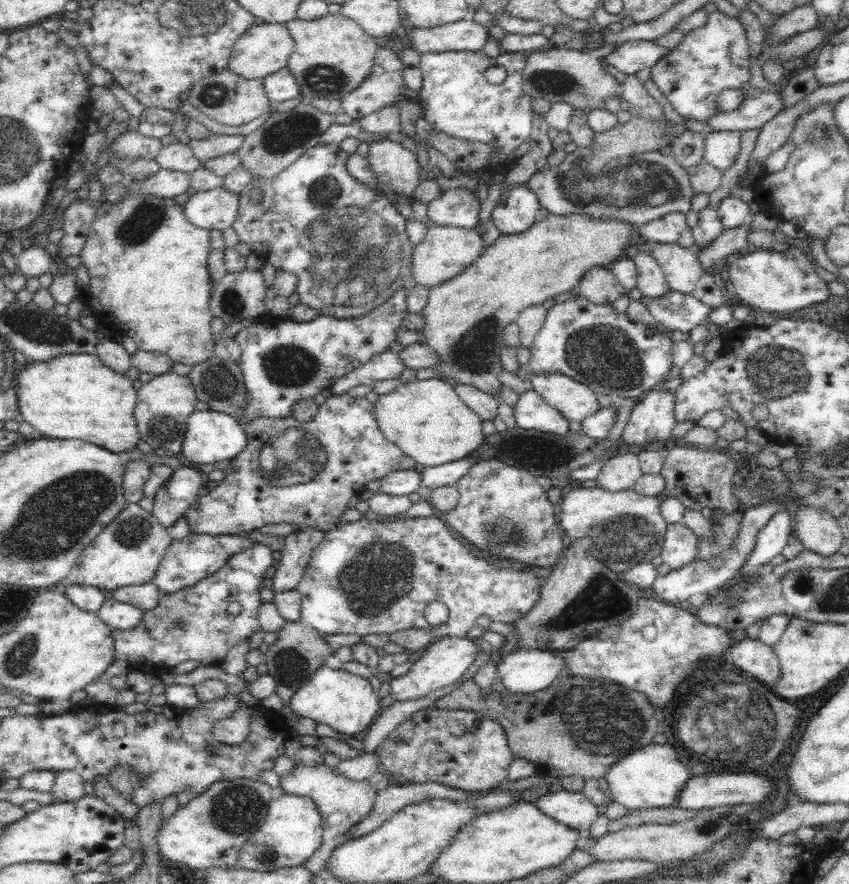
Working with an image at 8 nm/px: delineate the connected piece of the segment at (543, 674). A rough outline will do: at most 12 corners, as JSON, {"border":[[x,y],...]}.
{"border":[[523,649],[502,656],[498,680],[510,693],[551,687],[560,656]]}

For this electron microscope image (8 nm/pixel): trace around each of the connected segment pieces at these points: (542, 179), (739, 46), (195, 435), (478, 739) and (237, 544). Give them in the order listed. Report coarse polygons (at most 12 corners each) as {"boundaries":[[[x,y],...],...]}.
{"boundaries":[[[578,147],[528,188],[557,216],[640,226],[686,214],[694,192],[669,151],[586,171]],[[708,13],[651,66],[680,116],[706,122],[750,90],[746,31]],[[224,412],[188,418],[182,456],[191,463],[233,459],[247,443]],[[423,708],[375,748],[410,783],[487,791],[515,760],[504,727]],[[190,533],[168,545],[152,582],[176,592],[252,539]]]}

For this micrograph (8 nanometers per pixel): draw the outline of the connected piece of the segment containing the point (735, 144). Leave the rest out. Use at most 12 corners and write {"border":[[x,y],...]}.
{"border":[[741,132],[704,137],[703,160],[722,172],[741,150]]}

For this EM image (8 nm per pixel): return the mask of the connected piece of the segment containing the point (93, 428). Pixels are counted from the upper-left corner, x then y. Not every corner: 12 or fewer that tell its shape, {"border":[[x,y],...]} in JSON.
{"border":[[97,354],[18,367],[35,436],[137,448],[137,391]]}

